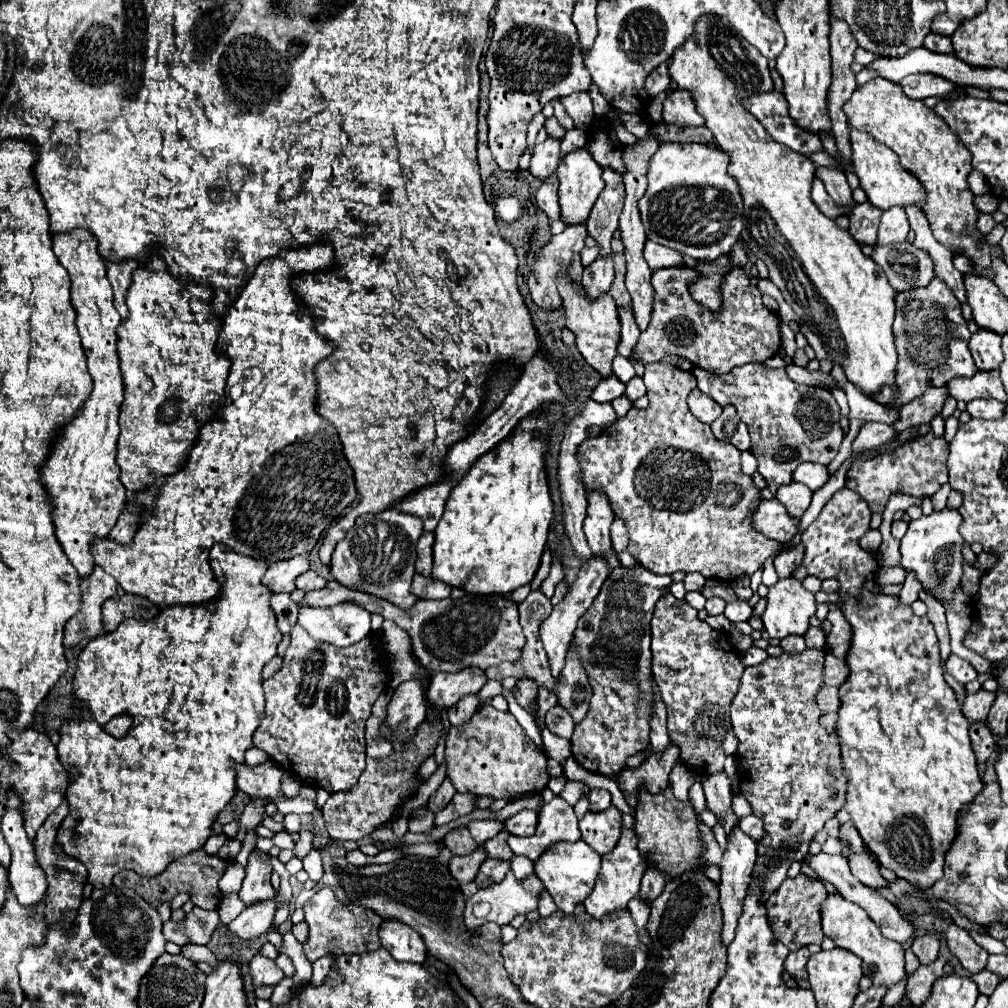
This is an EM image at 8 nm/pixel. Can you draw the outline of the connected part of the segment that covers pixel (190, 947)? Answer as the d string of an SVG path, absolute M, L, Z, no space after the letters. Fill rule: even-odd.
M186 944L180 948L180 954L184 954L186 958L190 958L192 962L208 962L212 968L216 968L220 962L214 956L214 952L208 946L196 946L196 944Z

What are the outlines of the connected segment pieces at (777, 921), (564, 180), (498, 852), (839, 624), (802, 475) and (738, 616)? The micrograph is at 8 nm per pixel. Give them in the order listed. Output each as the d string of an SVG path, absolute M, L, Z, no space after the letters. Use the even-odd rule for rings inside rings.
M798 874L796 878L786 878L776 892L766 900L770 924L774 928L774 936L788 946L788 950L798 950L800 946L808 944L822 944L824 932L822 932L822 900L828 898L828 890L820 880L814 880L806 874Z
M586 148L568 152L558 164L558 196L566 224L584 222L604 188L602 168Z
M502 824L502 830L484 844L484 848L486 848L486 852L488 852L488 858L510 860L510 858L514 856L514 852L510 850L510 846L508 846L508 842L506 842L508 838L510 838L510 832L508 832L506 824Z
M828 604L828 608L830 608L828 620L832 622L832 630L826 638L825 648L828 650L828 654L834 654L836 658L846 658L846 652L850 646L850 624L846 622L846 618L838 606Z
M802 462L796 470L794 470L794 480L806 484L810 490L818 490L826 484L828 480L828 470L824 464L816 464L816 462Z
M736 600L736 602L730 602L724 610L724 616L730 620L730 622L744 622L748 620L752 614L752 608L746 600Z

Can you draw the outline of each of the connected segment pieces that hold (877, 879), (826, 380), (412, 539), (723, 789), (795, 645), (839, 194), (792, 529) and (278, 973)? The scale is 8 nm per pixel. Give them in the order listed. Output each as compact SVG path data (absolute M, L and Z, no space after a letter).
M862 852L862 854L850 854L848 856L848 864L852 874L870 888L882 888L886 886L886 880L880 876L878 872L878 860L872 852Z
M786 364L786 374L798 384L810 384L810 386L814 386L814 384L822 384L822 386L830 384L830 386L836 386L836 382L834 382L834 378L830 374L808 372L806 368L796 366L796 364Z
M386 510L386 522L382 520L366 520L358 518L354 528L346 534L344 540L338 542L332 554L332 574L346 588L362 590L372 596L384 598L398 608L412 608L418 598L410 592L412 578L416 574L416 542L422 534L422 520L418 516L410 516L404 512Z
M718 772L718 776L706 776L702 780L702 786L706 794L706 808L712 810L718 820L724 820L724 828L726 832L730 832L730 828L738 822L738 818L730 808L732 802L730 780L726 778L724 772Z
M790 636L790 638L782 640L780 646L782 646L784 652L792 652L792 654L802 652L802 650L806 648L806 646L804 646L804 638L800 638L800 636Z
M818 168L816 176L826 184L826 192L830 194L830 198L834 198L834 202L838 206L854 206L854 198L852 198L852 188L846 182L844 170L840 168Z
M776 498L762 500L762 504L758 504L752 514L752 524L760 534L776 542L790 542L798 528L798 520L790 520L790 516L786 516L786 508L782 508Z
M256 954L250 960L250 974L252 974L254 988L264 986L264 984L266 986L276 986L284 978L284 972L274 964L274 960L264 958L260 954Z

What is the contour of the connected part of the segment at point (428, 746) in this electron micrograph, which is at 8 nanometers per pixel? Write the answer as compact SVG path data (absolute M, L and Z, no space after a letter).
M388 692L376 700L372 708L372 716L366 724L366 768L354 788L350 792L338 792L332 794L330 800L324 804L322 814L326 820L326 828L332 840L360 840L368 836L374 828L386 824L402 804L402 798L416 786L416 770L418 766L434 754L434 748L442 736L442 724L428 724L424 722L422 728L418 728L414 740L404 746L404 750L394 750L392 744L386 744L384 740L378 740L378 724L382 724L386 716L386 704L388 704Z

